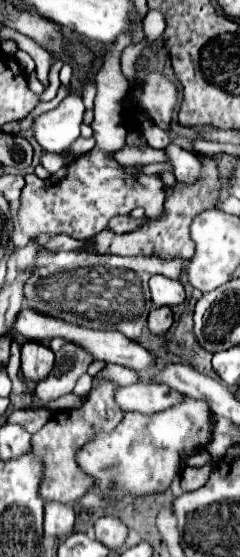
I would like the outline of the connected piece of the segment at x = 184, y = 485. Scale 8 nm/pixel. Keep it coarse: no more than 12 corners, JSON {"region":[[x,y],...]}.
{"region":[[210,464],[202,468],[184,468],[180,488],[192,492],[210,478]]}

